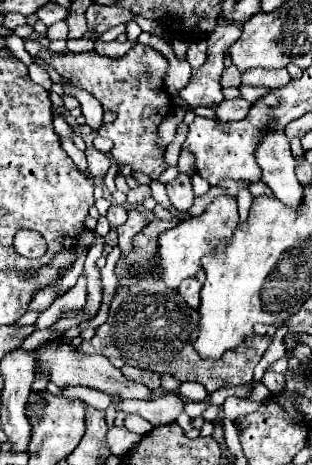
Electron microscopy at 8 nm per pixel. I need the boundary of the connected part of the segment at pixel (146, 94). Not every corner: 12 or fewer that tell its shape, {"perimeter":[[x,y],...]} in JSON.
{"perimeter":[[132,46],[98,52],[26,52],[90,92],[114,122],[114,162],[156,180],[168,168],[156,126],[172,110],[168,60]]}

